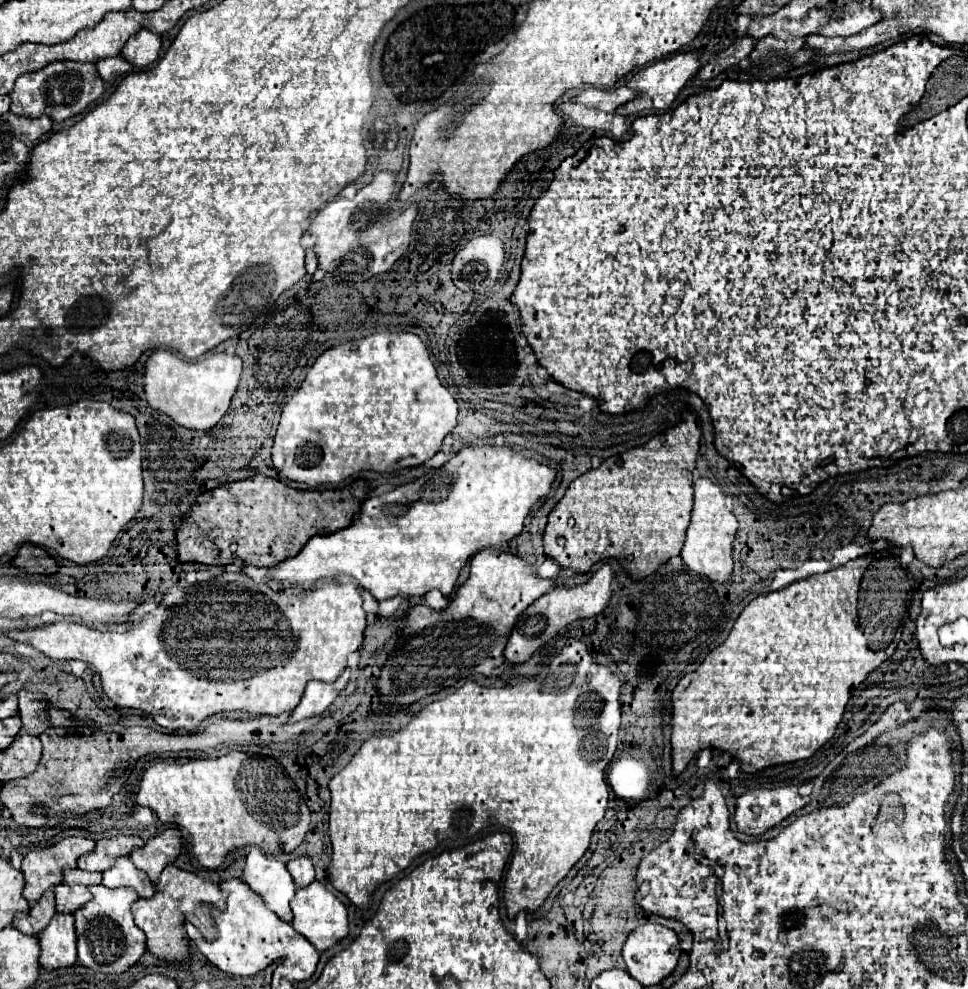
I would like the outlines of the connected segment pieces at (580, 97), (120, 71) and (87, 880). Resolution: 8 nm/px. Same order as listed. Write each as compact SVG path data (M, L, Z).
M626 86L610 88L610 90L586 88L586 90L580 90L572 98L572 102L590 106L590 108L596 108L596 110L602 110L602 112L612 112L612 110L616 110L616 106L622 106L624 102L628 102L632 98L634 98L634 92L628 90Z
M120 56L104 58L104 60L96 62L96 68L98 68L98 74L102 76L104 82L116 82L116 78L120 78L132 70L132 66Z
M64 870L62 872L62 884L54 888L56 894L56 910L58 912L74 912L82 904L86 904L92 894L86 890L90 884L100 884L102 874L100 872L86 872L86 870Z

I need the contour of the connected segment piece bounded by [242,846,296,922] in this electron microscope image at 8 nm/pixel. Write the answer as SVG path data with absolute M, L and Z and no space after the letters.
M252 846L246 856L242 880L262 896L272 912L276 912L286 922L292 920L290 900L296 892L296 884L292 884L292 876L282 862L266 856L260 848Z

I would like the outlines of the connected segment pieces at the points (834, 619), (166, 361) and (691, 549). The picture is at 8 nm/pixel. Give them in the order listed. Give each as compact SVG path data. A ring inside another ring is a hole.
M854 560L758 596L744 606L728 638L706 656L696 672L686 674L672 692L674 774L680 774L702 748L728 750L740 760L744 772L758 772L774 764L810 758L832 738L850 690L864 682L896 648L896 644L888 644L884 652L868 648L868 632L860 628L860 576L864 576L864 568L868 568L864 562Z
M156 350L146 362L144 372L144 392L152 408L174 418L176 424L192 430L208 430L218 424L226 414L230 400L236 392L242 374L242 358L236 354L210 354L202 360L186 362L184 358L168 352Z
M696 478L694 480L694 502L692 520L686 530L686 540L682 546L682 560L690 572L708 576L710 580L724 582L732 574L732 542L738 530L738 520L732 510L726 508L726 496L722 494L720 486L714 484L710 478Z

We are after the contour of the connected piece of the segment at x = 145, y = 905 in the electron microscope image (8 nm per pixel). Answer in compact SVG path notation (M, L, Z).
M166 866L160 874L158 882L154 884L154 896L148 900L138 898L136 904L132 904L132 912L136 918L138 928L144 930L148 938L148 950L156 954L162 960L184 960L190 952L186 946L186 930L184 920L194 913L194 910L208 910L206 902L214 904L216 908L224 910L226 896L218 890L218 886L210 880L202 880L190 872L178 870L176 866Z

